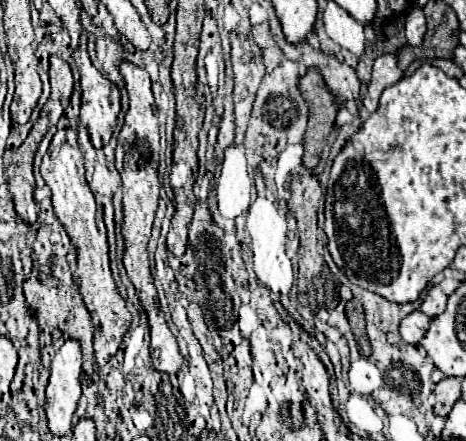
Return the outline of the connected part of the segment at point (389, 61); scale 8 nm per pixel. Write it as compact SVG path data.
M380 55L372 67L372 79L368 85L368 93L362 101L364 107L370 113L374 113L378 109L378 101L380 101L382 91L386 87L398 83L400 79L402 79L402 71L398 69L398 55Z

